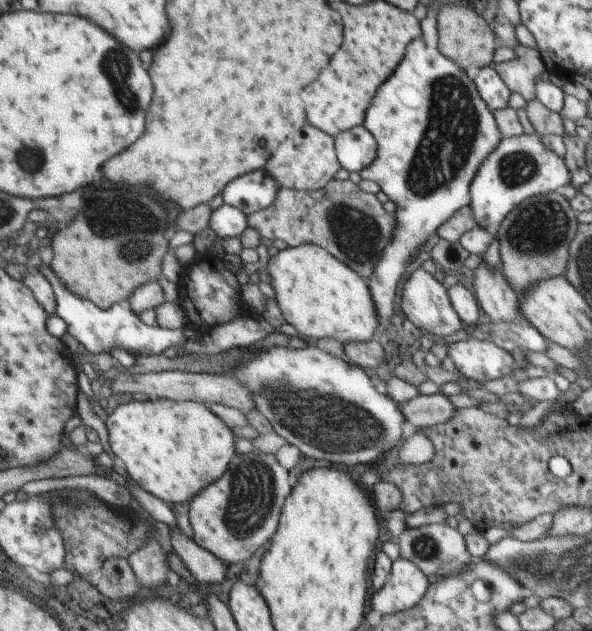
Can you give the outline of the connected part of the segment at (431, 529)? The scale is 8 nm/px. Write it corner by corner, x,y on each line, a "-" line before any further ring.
429,524
417,529
405,528
405,531
398,536
398,545
400,557
415,563
432,582
461,573
475,560
466,548
464,536
457,528
445,524

